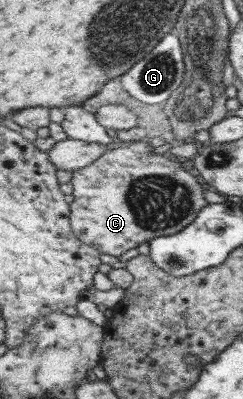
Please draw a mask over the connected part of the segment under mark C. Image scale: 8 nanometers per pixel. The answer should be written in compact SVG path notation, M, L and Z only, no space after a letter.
M112 140L97 160L71 171L70 229L100 254L118 257L153 237L179 232L208 203L195 177L181 169L181 159L152 153L146 140Z

